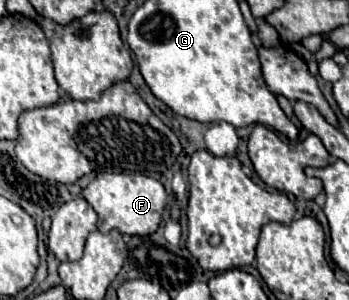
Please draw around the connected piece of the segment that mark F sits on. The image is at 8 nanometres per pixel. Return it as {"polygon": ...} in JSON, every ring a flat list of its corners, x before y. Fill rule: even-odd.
{"polygon":[[138,172,136,174,100,174,86,186,82,196,96,210,98,230,102,234,108,234,110,230,118,230,120,234,128,234,128,236,150,236,156,232,166,204,164,186,158,180]]}

